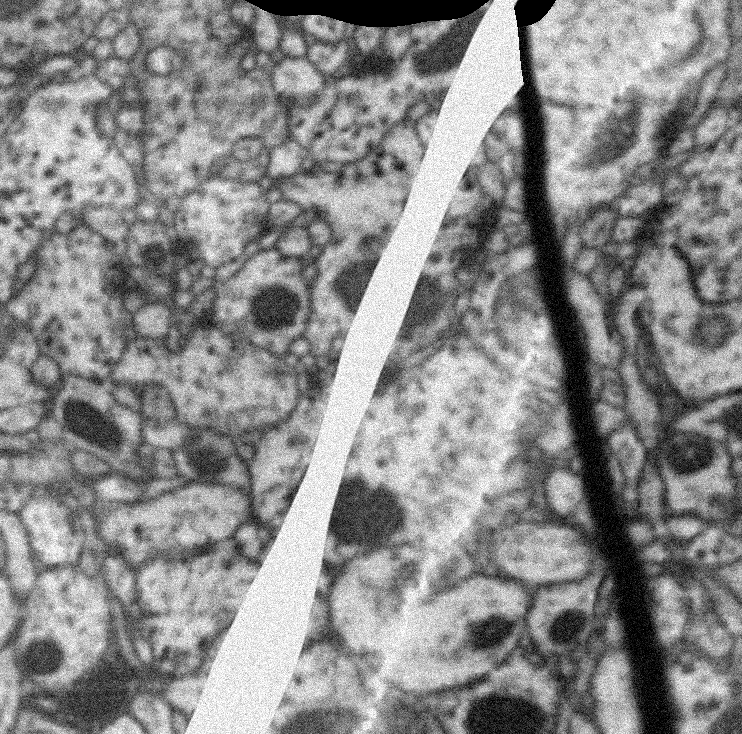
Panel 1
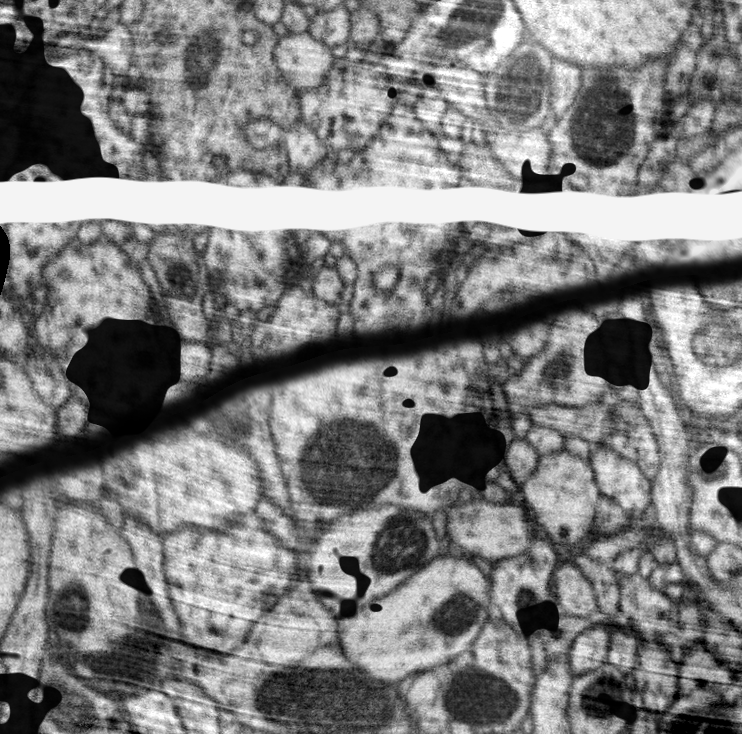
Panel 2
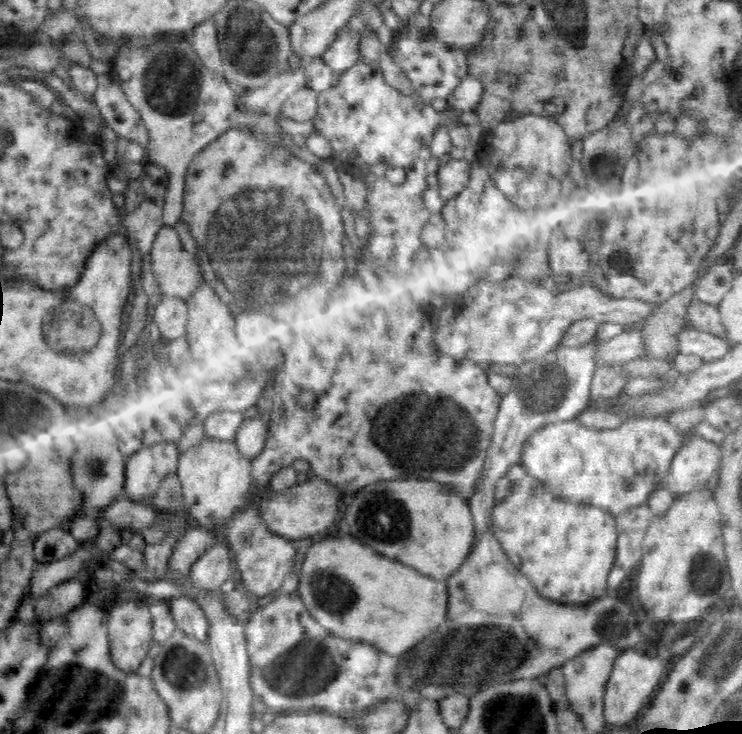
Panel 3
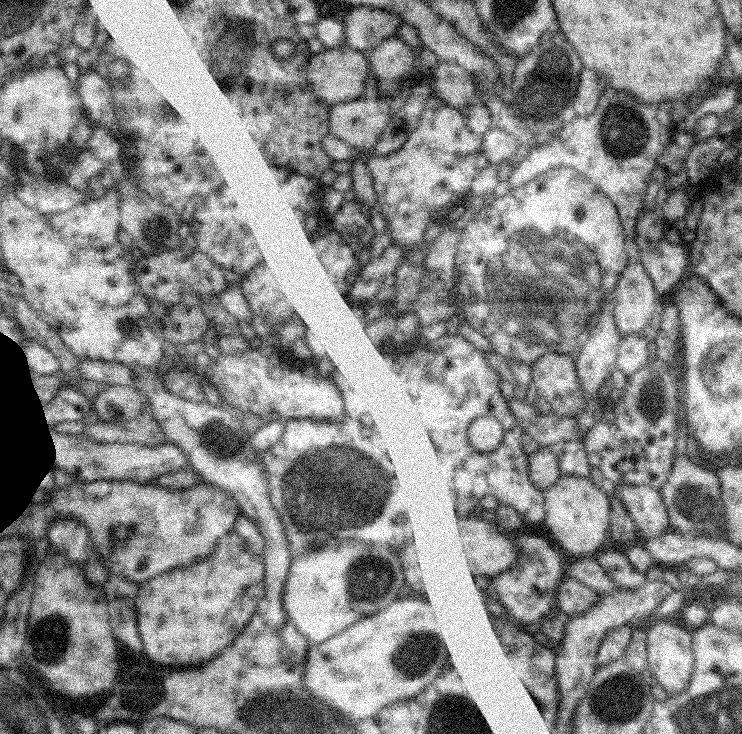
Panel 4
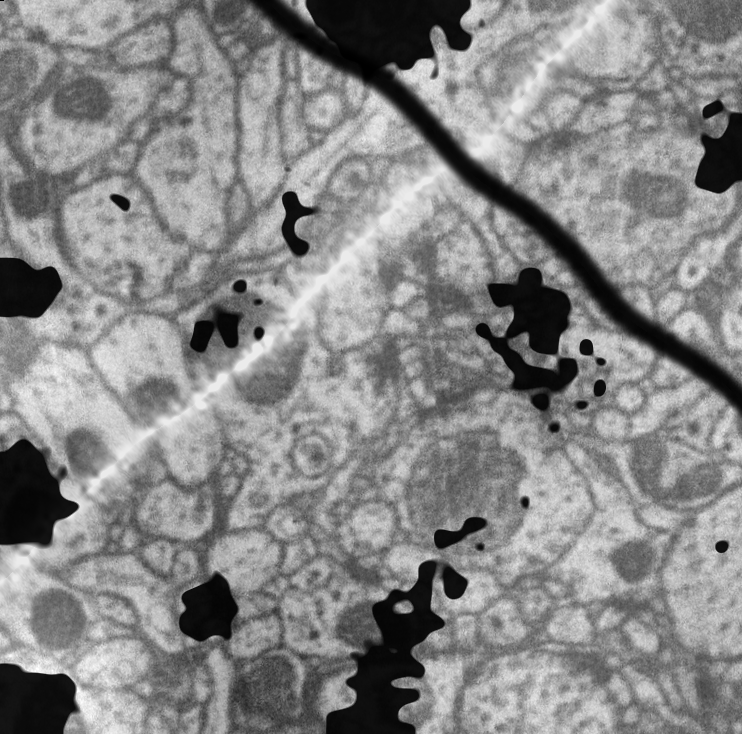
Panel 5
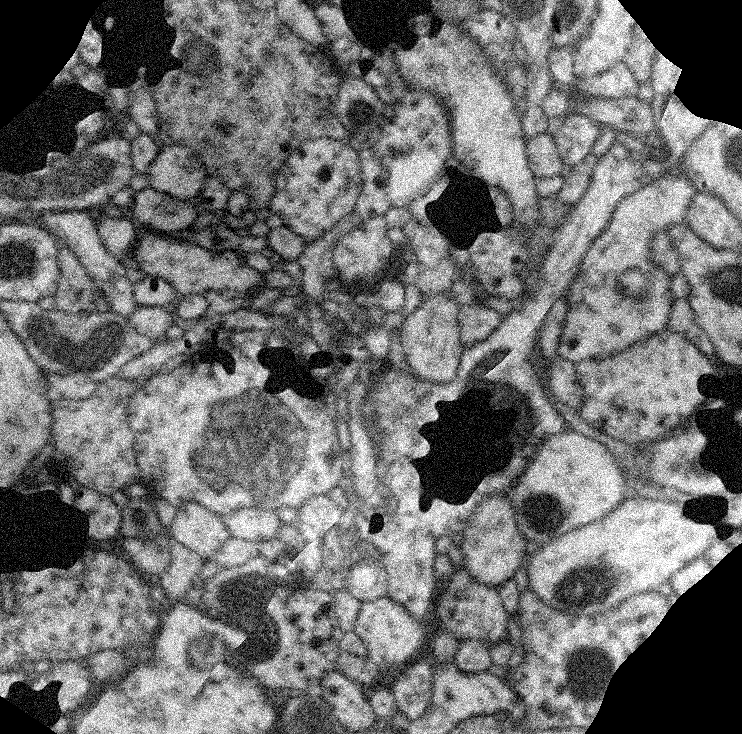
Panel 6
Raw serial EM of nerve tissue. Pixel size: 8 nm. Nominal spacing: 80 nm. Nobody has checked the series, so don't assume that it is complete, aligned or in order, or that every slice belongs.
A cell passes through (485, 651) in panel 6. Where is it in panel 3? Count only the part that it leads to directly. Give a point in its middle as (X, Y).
(212, 569)

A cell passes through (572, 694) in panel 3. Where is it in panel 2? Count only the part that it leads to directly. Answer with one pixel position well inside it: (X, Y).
(199, 716)

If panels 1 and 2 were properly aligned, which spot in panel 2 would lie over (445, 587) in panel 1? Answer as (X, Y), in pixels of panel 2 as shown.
(423, 561)

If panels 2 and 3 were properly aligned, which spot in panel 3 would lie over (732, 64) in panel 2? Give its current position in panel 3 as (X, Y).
(40, 20)

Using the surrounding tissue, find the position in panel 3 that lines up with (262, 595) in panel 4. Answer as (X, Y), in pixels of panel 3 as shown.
(498, 541)

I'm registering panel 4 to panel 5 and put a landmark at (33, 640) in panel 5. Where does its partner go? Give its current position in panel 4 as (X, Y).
(637, 730)

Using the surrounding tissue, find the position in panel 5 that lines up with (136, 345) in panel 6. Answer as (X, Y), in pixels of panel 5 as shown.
(610, 453)

